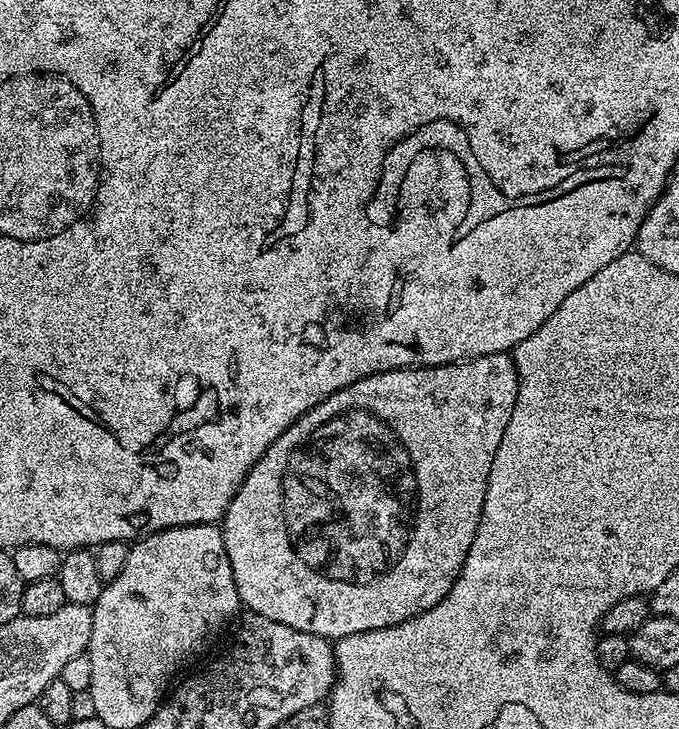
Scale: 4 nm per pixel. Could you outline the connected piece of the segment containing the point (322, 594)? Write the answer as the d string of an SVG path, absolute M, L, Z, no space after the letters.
M506 352L498 354L486 354L473 360L461 360L459 364L443 364L433 368L395 368L379 372L373 376L362 378L318 402L302 418L298 418L286 429L286 431L268 447L266 454L258 458L258 462L246 474L246 478L240 484L240 489L234 494L230 506L222 517L222 531L226 542L226 554L230 558L230 570L234 574L236 589L240 595L240 603L249 613L257 616L265 616L274 622L282 622L282 626L294 626L294 630L306 630L306 634L318 634L324 640L335 642L346 638L350 634L362 634L370 630L379 628L389 628L395 624L406 622L442 602L450 594L454 582L459 578L460 571L464 569L464 563L468 557L470 546L474 542L474 534L478 534L478 522L482 518L482 510L486 502L486 490L488 489L488 479L490 478L490 466L494 462L494 454L498 454L498 442L502 442L502 434L506 434L506 426L510 423L510 414L514 414L514 402L518 398L518 374L516 373L516 363L512 361L511 355Z

